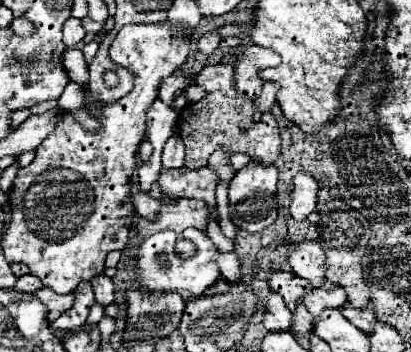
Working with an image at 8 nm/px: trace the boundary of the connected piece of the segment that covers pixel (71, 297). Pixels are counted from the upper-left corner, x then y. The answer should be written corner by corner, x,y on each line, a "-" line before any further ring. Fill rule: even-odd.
49,287
39,289
35,295
41,303
45,303
49,307
49,321
55,321
65,311
69,311
73,307
73,301
75,301
75,293
59,295
59,293
53,293
53,289
49,289

